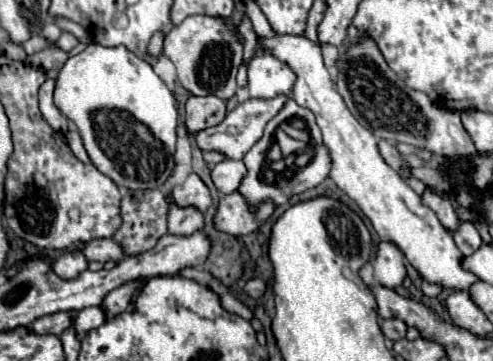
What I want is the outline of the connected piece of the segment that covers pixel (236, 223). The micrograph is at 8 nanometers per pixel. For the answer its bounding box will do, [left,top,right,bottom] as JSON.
[215,191,275,237]

